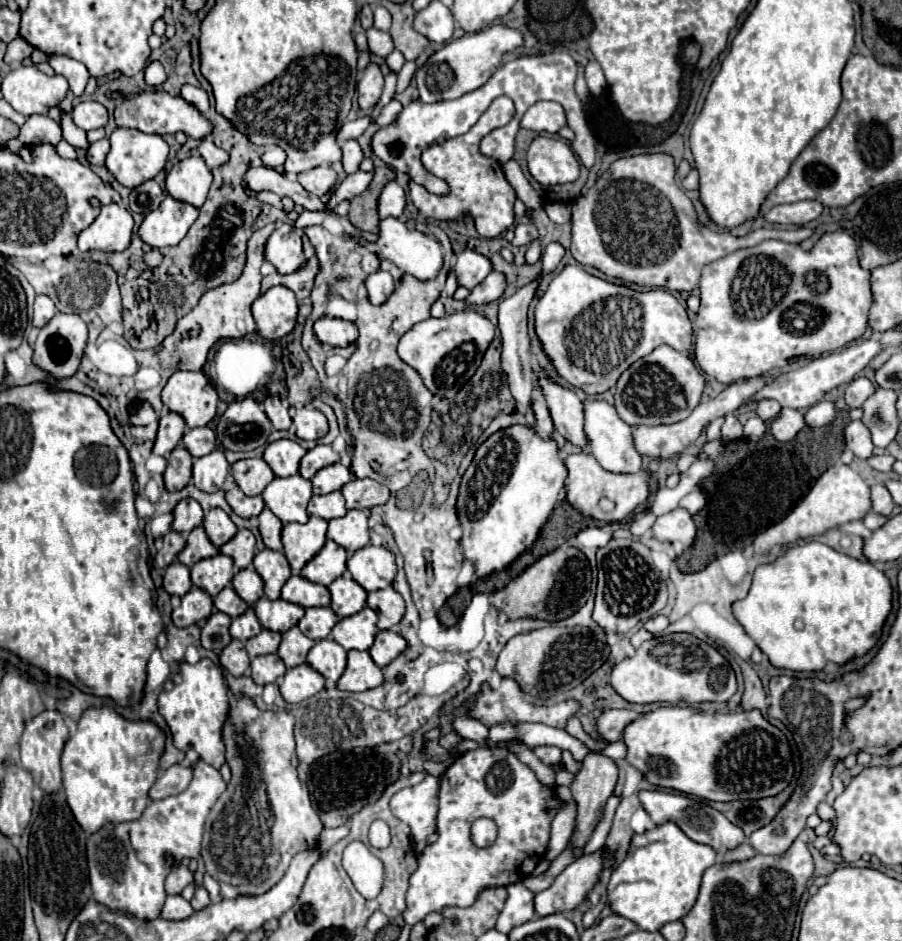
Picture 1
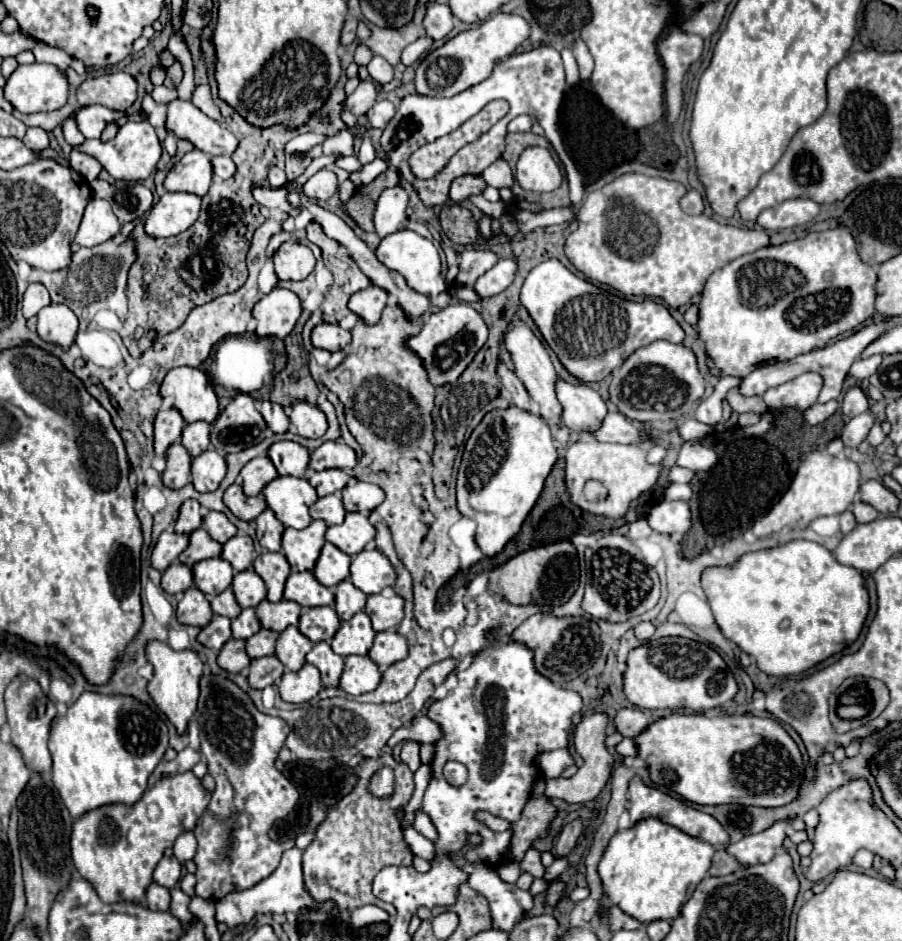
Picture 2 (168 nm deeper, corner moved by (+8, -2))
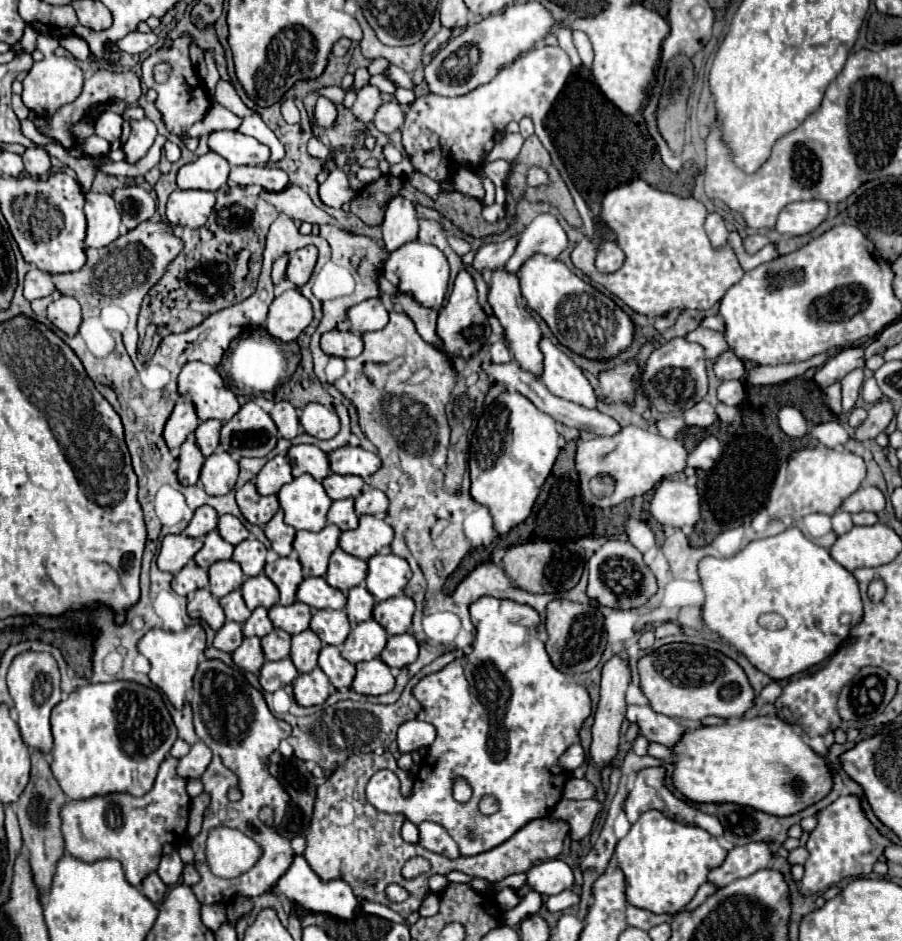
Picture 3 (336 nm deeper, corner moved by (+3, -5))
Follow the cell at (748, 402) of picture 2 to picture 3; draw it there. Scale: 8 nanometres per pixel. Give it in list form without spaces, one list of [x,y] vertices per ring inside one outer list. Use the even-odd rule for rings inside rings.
[[[739,380],[721,382],[721,386],[717,388],[717,398],[727,406],[739,406],[743,396],[745,396],[745,390],[743,390],[743,384]]]

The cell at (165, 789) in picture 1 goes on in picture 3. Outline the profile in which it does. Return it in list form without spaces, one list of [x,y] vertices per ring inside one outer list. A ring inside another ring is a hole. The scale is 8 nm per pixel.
[[[199,740],[195,746],[201,746],[201,748],[191,748],[191,752],[178,761],[176,772],[182,778],[201,778],[207,764],[212,760],[212,752],[209,750],[209,746],[205,746],[205,742]]]

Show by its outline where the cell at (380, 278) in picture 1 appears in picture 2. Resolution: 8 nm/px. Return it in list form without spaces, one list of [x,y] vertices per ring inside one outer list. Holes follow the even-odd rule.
[[[370,285],[370,287],[354,293],[348,301],[348,307],[360,319],[364,319],[368,325],[372,325],[372,323],[378,323],[380,313],[386,307],[386,297],[388,297],[388,293],[382,287]]]

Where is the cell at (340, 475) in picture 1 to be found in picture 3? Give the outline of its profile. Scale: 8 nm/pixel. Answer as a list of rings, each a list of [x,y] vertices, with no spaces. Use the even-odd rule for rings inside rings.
[[[329,474],[329,478],[323,480],[323,488],[329,494],[331,500],[345,500],[345,498],[357,498],[363,490],[363,480],[359,476],[341,476],[341,474]]]

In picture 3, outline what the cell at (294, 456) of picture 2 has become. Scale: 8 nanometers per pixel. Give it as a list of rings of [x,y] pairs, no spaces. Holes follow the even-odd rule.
[[[299,444],[293,446],[289,450],[289,458],[291,458],[291,466],[293,466],[293,476],[301,476],[301,474],[311,474],[315,480],[323,480],[329,476],[331,468],[329,468],[329,458],[327,454],[313,446],[313,444]]]

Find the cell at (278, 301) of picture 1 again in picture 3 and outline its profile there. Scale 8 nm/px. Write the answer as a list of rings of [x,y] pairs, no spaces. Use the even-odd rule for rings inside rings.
[[[285,290],[273,300],[267,316],[267,330],[281,342],[297,340],[299,334],[311,324],[313,308],[311,302],[297,290]]]

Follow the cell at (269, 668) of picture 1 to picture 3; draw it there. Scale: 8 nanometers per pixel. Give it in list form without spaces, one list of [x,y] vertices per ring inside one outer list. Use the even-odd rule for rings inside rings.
[[[291,658],[277,660],[277,662],[265,662],[263,668],[259,670],[259,682],[263,690],[275,692],[287,684],[291,684],[299,676],[297,668],[293,666]]]

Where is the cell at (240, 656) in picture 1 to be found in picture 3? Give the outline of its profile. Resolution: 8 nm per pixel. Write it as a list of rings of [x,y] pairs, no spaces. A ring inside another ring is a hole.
[[[257,636],[245,638],[243,644],[233,652],[233,662],[249,672],[259,672],[265,664],[265,656],[261,650],[261,640]]]

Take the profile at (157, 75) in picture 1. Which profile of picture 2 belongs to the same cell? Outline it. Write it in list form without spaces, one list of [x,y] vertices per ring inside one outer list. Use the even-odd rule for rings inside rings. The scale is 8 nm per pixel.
[[[150,93],[144,95],[141,112],[148,115],[147,121],[154,127],[164,127],[166,121],[166,109],[164,104],[154,103]]]

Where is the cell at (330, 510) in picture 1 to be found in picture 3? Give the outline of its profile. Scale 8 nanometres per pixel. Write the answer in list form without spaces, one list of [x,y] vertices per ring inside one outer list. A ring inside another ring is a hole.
[[[337,500],[327,512],[327,522],[339,526],[341,530],[353,530],[359,526],[359,516],[355,514],[355,500]]]

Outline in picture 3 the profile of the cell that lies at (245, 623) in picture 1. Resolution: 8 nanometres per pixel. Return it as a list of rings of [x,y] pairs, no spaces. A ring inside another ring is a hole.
[[[265,608],[253,610],[251,618],[243,624],[243,634],[245,634],[245,636],[259,636],[259,638],[261,638],[261,636],[269,634],[271,630],[273,630],[273,624],[271,624]]]

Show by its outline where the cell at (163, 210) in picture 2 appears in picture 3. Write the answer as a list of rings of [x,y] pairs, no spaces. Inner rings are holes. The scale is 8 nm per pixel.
[[[175,190],[167,202],[167,220],[173,226],[201,228],[215,206],[215,194],[205,190]]]

